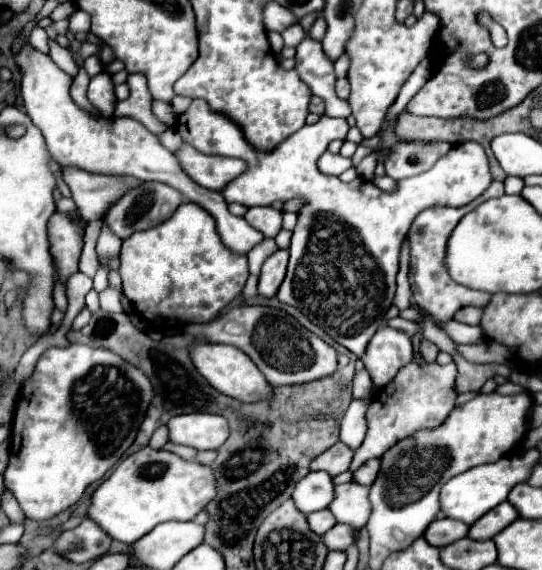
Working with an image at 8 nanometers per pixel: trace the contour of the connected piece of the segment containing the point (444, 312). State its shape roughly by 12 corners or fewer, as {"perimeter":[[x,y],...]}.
{"perimeter":[[494,180],[462,208],[434,206],[408,230],[410,286],[436,324],[490,294],[456,284],[446,242],[464,214],[504,196]]}

